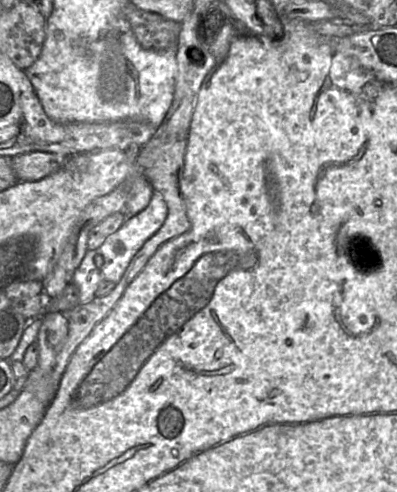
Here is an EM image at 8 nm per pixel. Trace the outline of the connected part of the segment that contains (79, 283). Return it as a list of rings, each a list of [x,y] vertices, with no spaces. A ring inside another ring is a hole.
[[[154,191],[145,209],[127,218],[124,224],[108,236],[99,248],[86,252],[72,278],[72,283],[79,289],[80,304],[88,303],[96,297],[95,292],[100,282],[110,281],[117,284],[120,281],[135,254],[161,228],[167,218],[167,213],[168,208],[163,196]]]

